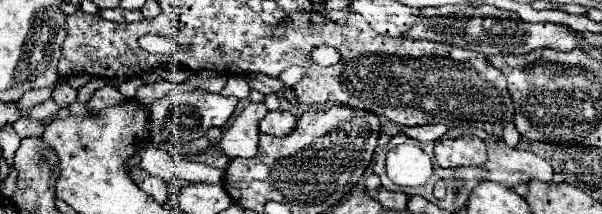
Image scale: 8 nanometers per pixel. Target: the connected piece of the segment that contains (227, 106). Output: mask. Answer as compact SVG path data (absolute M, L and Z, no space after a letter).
M206 90L170 92L148 106L148 112L150 112L150 126L148 128L152 134L152 142L184 144L184 142L196 140L196 138L204 136L204 132L212 126L222 128L228 122L228 118L232 116L236 104L238 104L238 98L234 98L234 96L212 94Z

